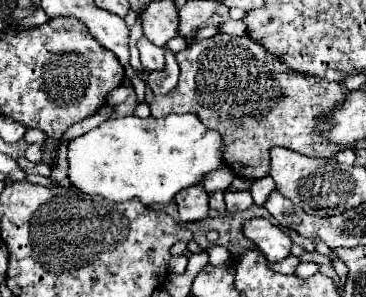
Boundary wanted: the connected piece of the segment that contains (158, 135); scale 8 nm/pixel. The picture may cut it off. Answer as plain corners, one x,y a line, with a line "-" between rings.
168,114
166,118
110,118
98,128
68,142
68,180
80,192
102,196
110,202
126,202
138,198
142,204
170,202
176,192
192,184
200,184
208,172
222,166
222,140
218,132
206,128
194,114

